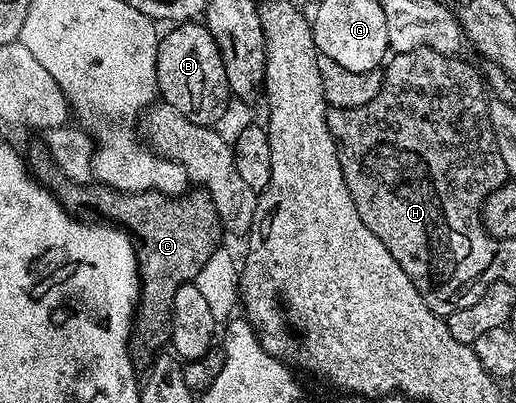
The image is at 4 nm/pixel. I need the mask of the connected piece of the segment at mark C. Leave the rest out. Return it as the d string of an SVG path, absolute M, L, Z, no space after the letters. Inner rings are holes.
M42 139L36 141L32 147L32 159L29 158L28 168L34 178L41 183L42 188L47 189L56 198L64 212L69 213L75 219L101 219L125 231L133 240L140 284L138 307L130 327L130 358L135 370L145 371L165 350L162 348L170 345L176 291L180 291L182 285L191 284L195 279L201 278L208 259L220 248L221 241L218 240L224 237L224 230L220 215L216 211L216 203L212 203L208 191L201 187L194 187L177 195L161 193L155 189L141 189L139 193L125 193L109 187L88 189L90 187L70 179L60 169Z

